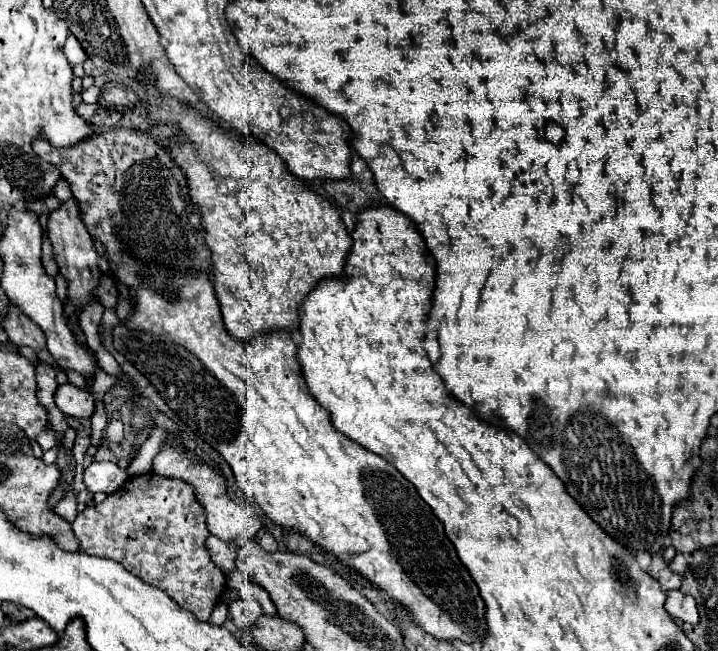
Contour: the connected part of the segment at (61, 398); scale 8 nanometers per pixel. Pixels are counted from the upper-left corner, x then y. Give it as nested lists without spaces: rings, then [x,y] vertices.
[[[70,382],[58,386],[54,402],[66,416],[72,418],[90,418],[94,412],[94,396],[88,390],[80,390]]]

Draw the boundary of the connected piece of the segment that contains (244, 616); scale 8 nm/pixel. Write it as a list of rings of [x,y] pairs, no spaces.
[[[248,596],[248,598],[240,598],[236,602],[232,602],[228,606],[230,616],[234,620],[234,624],[242,630],[242,632],[250,632],[252,624],[264,614],[264,610],[260,608],[260,604],[256,602],[256,598]]]

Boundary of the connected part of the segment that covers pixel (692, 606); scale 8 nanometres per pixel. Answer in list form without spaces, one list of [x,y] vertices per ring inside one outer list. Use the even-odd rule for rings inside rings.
[[[670,590],[668,598],[666,598],[666,610],[672,618],[678,618],[682,622],[688,622],[692,626],[696,626],[700,622],[698,616],[698,608],[694,598],[690,598],[688,594],[682,594],[680,590]]]

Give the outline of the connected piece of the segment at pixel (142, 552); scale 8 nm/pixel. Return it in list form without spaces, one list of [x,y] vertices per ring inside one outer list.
[[[154,472],[130,476],[120,490],[108,494],[104,502],[84,508],[74,520],[72,530],[80,542],[80,552],[120,562],[128,572],[138,576],[142,582],[164,590],[172,600],[204,622],[208,622],[212,610],[226,590],[226,574],[212,562],[206,548],[206,538],[210,534],[206,526],[206,512],[194,498],[194,488],[188,482],[166,478]]]

